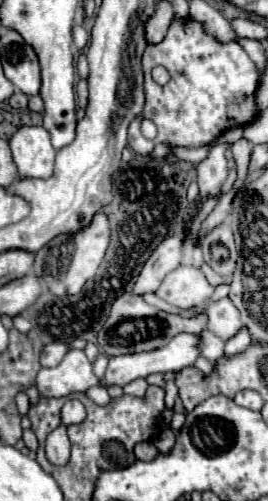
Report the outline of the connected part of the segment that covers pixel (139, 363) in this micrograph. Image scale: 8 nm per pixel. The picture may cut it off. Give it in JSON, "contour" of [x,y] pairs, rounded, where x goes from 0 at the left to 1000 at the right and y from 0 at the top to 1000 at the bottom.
{"contour":[[[668,665],[653,677],[623,685],[623,693],[593,693],[578,701],[526,701],[526,705],[481,705],[481,709],[437,709],[407,713],[407,733],[392,741],[392,752],[377,756],[369,768],[474,768],[496,756],[549,752],[563,745],[623,745],[623,741],[675,741],[690,733],[713,733],[743,713],[750,713],[750,669],[720,665]]]}

